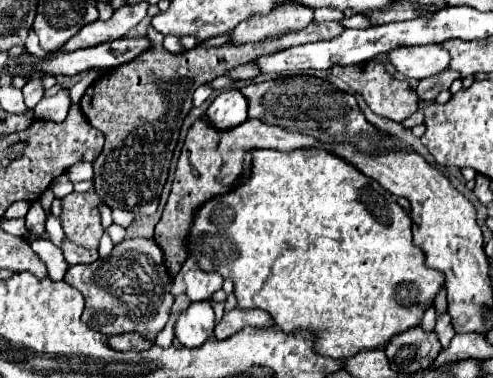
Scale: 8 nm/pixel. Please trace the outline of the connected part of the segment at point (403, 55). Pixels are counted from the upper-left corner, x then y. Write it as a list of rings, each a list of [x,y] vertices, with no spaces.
[[[401,45],[401,49],[393,49],[393,53],[387,53],[387,57],[391,65],[407,79],[431,77],[447,69],[449,65],[449,53],[439,45],[419,45],[419,47]]]

